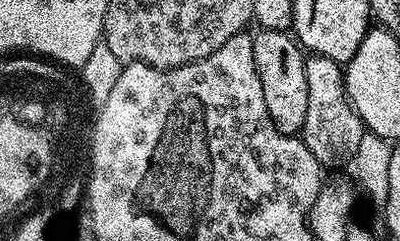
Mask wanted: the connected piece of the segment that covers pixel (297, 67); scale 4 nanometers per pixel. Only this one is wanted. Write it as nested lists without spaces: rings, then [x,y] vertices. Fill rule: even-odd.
[[[261,28],[252,33],[252,38],[255,66],[259,70],[259,82],[263,85],[267,114],[271,114],[271,122],[275,122],[275,126],[284,136],[296,136],[307,118],[306,53],[288,31]]]

